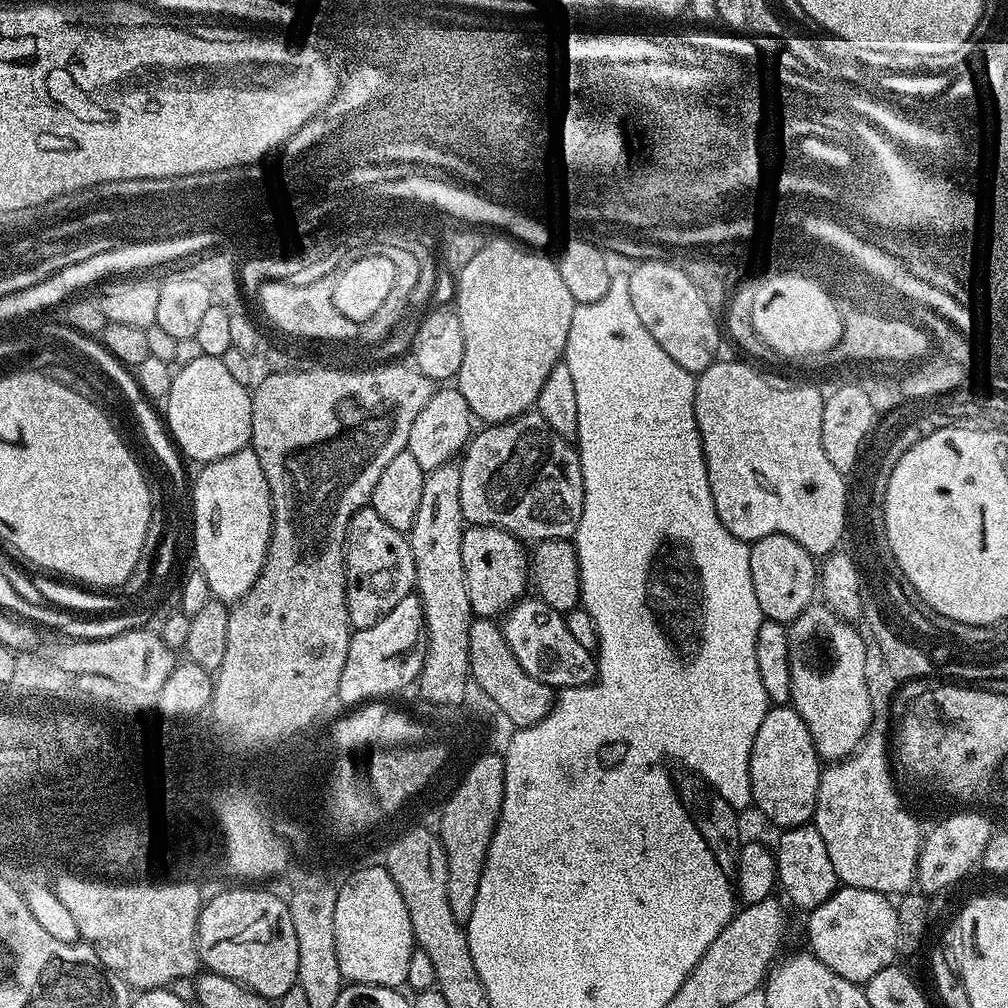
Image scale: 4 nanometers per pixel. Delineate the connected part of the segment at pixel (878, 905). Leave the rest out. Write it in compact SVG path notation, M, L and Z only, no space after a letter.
M837 887L833 896L826 898L822 906L811 909L808 916L808 944L813 956L817 956L834 974L846 978L852 984L865 985L878 970L886 970L897 963L898 914L895 903L885 893L861 888Z

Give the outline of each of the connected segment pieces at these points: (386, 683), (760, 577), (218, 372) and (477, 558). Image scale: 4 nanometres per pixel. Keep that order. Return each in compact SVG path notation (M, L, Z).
M413 594L402 598L402 602L398 602L390 614L378 618L374 626L357 628L349 635L346 666L342 666L335 699L347 706L359 706L372 700L392 698L407 684L415 685L424 665L425 643L420 597Z
M770 534L751 541L750 582L754 582L754 595L765 620L788 626L813 603L817 595L818 564L812 553L794 542L794 538L786 534Z
M199 356L175 369L162 416L176 447L203 466L249 447L252 439L252 393L226 370L218 356Z
M485 524L465 527L462 534L462 570L466 570L470 606L480 618L503 617L530 588L529 549L525 541L501 528L491 528Z

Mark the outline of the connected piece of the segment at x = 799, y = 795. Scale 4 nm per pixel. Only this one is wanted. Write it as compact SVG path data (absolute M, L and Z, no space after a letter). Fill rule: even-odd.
M772 706L754 734L747 774L751 803L781 830L809 823L816 814L816 795L820 785L822 761L816 754L806 722L791 706Z

